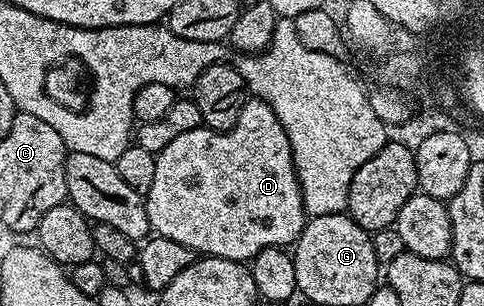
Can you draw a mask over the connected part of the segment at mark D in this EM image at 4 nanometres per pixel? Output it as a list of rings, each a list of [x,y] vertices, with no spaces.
[[[252,97],[243,105],[241,116],[237,116],[237,124],[233,128],[224,131],[200,128],[177,136],[177,140],[172,140],[160,154],[155,155],[155,163],[157,168],[153,175],[153,184],[145,196],[152,231],[158,237],[177,240],[177,244],[185,244],[185,248],[195,251],[196,255],[224,258],[225,260],[247,264],[257,256],[257,252],[261,252],[261,248],[269,248],[270,246],[290,247],[299,239],[303,225],[307,223],[309,215],[303,206],[303,193],[299,187],[299,177],[295,175],[295,161],[289,144],[289,136],[285,134],[285,128],[281,128],[281,120],[277,120],[273,108],[269,108],[269,104],[260,98]]]

